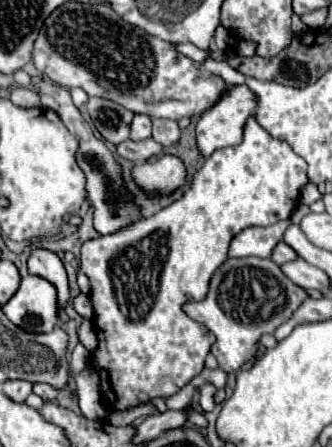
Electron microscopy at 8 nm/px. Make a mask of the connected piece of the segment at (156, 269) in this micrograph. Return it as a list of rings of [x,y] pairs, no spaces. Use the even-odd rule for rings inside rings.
[[[249,118],[243,142],[233,148],[215,150],[201,170],[197,170],[191,188],[181,200],[151,218],[125,226],[115,234],[99,236],[81,246],[79,264],[91,284],[89,298],[97,328],[97,348],[91,354],[91,366],[99,372],[101,386],[109,380],[113,394],[117,394],[111,404],[113,410],[131,410],[157,396],[173,396],[191,382],[191,378],[201,374],[215,336],[203,324],[191,320],[185,314],[183,304],[189,300],[205,300],[209,280],[227,260],[227,250],[235,234],[247,226],[271,226],[279,220],[287,220],[307,182],[305,160],[297,156],[287,142],[273,138],[255,118]]]

